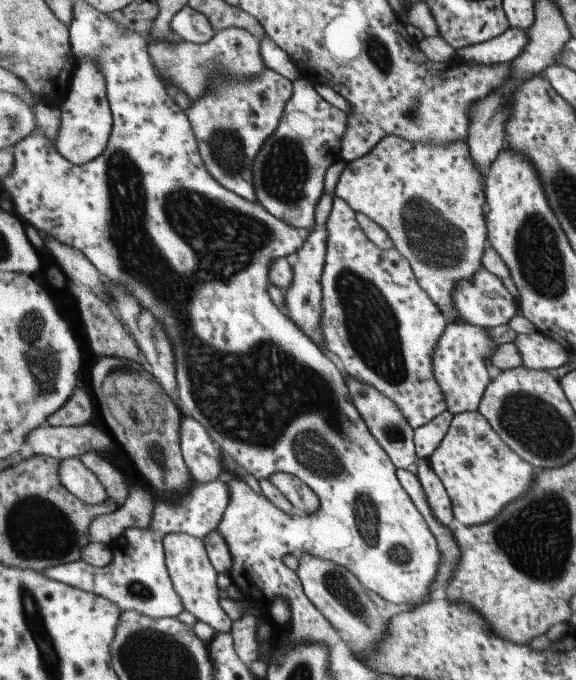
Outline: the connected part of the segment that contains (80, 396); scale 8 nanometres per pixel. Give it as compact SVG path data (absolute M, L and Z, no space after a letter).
M80 385L71 400L50 416L47 424L54 427L78 427L85 425L93 416L95 394Z

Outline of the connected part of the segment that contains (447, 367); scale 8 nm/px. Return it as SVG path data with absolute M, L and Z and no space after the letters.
M449 322L443 340L439 340L439 348L435 348L435 376L447 394L448 410L453 415L479 411L486 388L493 382L487 365L494 360L499 344L493 343L488 330L489 327Z

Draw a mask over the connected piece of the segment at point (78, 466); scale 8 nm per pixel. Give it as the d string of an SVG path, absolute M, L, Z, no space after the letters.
M80 458L61 460L61 482L63 486L90 505L100 505L107 502L110 494L103 482Z

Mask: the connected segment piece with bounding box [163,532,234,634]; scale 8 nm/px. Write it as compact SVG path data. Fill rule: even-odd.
M175 532L163 540L166 549L167 566L170 569L171 580L182 597L187 611L195 614L199 621L205 621L215 628L217 633L232 634L232 618L223 610L218 570L211 562L203 539L185 532Z

